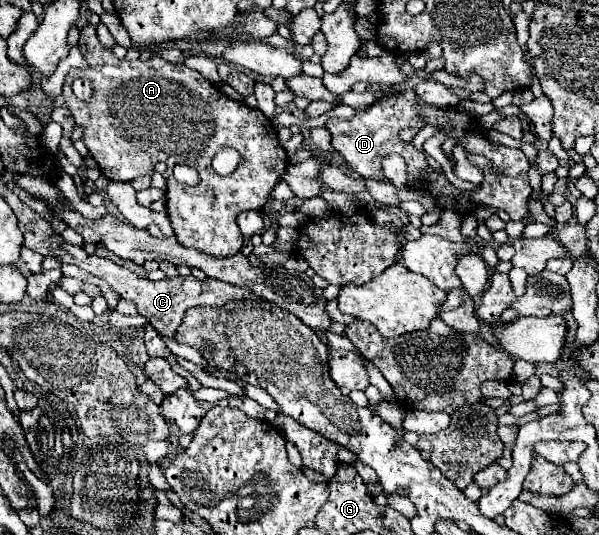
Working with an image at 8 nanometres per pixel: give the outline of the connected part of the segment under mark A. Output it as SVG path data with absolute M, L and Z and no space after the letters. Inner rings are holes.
M82 30L78 42L88 70L76 72L76 76L92 82L92 98L88 102L76 100L70 86L64 86L54 105L68 108L76 124L84 126L82 140L100 172L112 182L130 182L139 176L151 175L155 165L164 162L168 166L166 208L176 240L186 248L196 248L218 258L238 254L244 236L240 234L236 216L244 210L262 212L270 190L286 170L288 156L278 142L276 130L270 128L270 120L260 110L226 98L218 86L184 64L170 64L160 56L144 62L118 62L112 50L104 48L98 40L96 44L82 40L86 34L92 38L94 30ZM224 146L236 148L242 156L230 176L220 176L210 166L212 158ZM176 164L194 166L202 182L194 188L182 186L184 194L176 194L176 178L172 176Z

